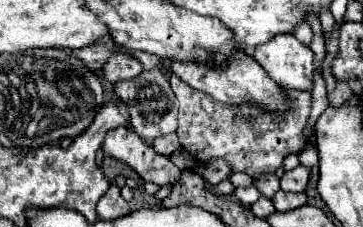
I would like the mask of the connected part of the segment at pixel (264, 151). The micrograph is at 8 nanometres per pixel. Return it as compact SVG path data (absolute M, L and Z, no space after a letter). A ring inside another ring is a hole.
M176 75L170 77L170 85L180 101L178 131L176 131L180 145L200 163L208 163L212 159L224 159L230 163L232 171L244 171L250 177L258 177L264 173L274 173L282 165L282 159L286 155L302 153L308 143L304 137L304 127L310 115L310 95L298 95L298 91L286 91L288 97L304 99L304 109L296 107L288 115L284 115L284 121L274 121L266 113L240 117L238 107L230 107L208 99L206 93L192 89Z

